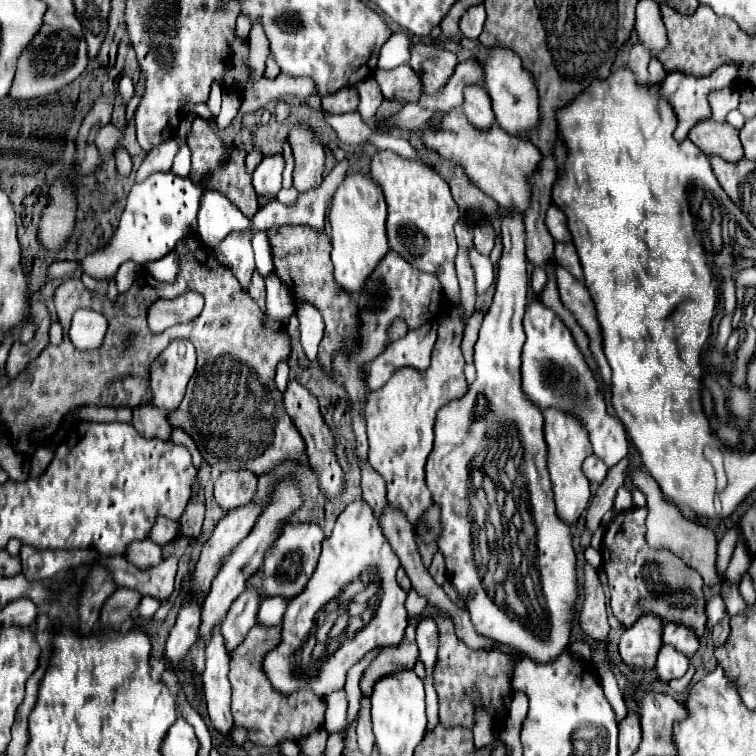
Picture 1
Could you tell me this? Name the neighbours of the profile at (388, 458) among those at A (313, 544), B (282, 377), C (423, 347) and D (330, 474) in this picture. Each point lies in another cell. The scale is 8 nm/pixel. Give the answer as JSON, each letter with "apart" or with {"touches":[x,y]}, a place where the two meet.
{"A":"apart","B":"apart","C":{"touches":[412,366]},"D":"apart"}

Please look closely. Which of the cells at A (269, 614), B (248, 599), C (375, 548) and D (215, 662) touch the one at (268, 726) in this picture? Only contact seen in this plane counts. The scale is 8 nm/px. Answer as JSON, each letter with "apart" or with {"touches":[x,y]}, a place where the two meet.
{"A":{"touches":[269,625]},"B":{"touches":[243,638]},"C":{"touches":[273,684]},"D":{"touches":[230,690]}}

